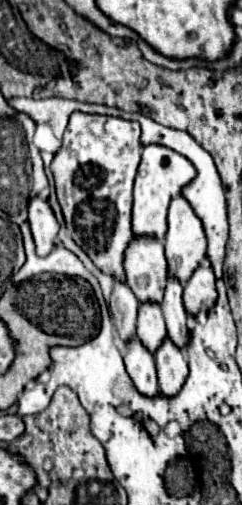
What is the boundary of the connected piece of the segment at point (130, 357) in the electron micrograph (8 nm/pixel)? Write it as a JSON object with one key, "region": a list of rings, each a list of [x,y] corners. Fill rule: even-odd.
{"region":[[[138,339],[130,341],[130,345],[124,353],[124,365],[140,395],[150,397],[150,399],[158,397],[160,389],[158,389],[158,381],[156,381],[154,357],[150,353],[146,353],[144,345]]]}

